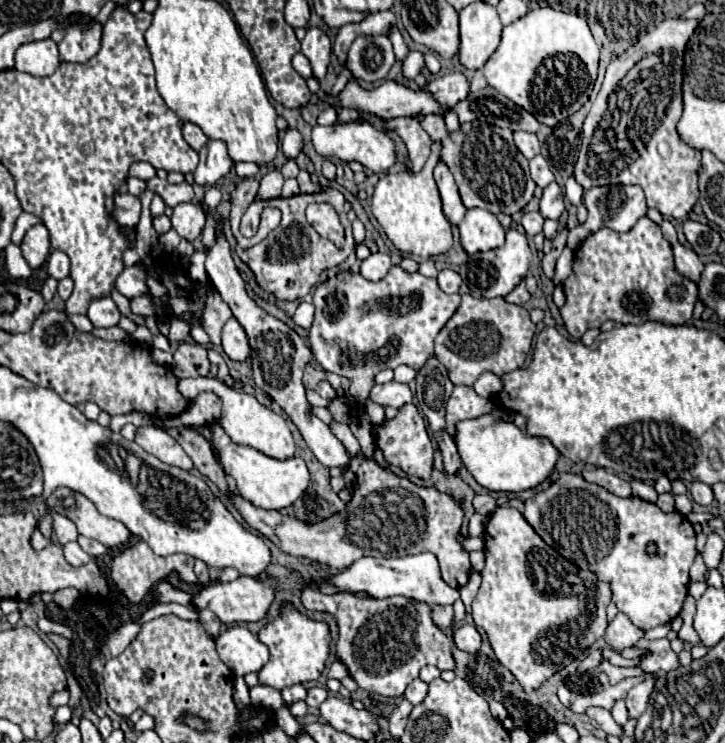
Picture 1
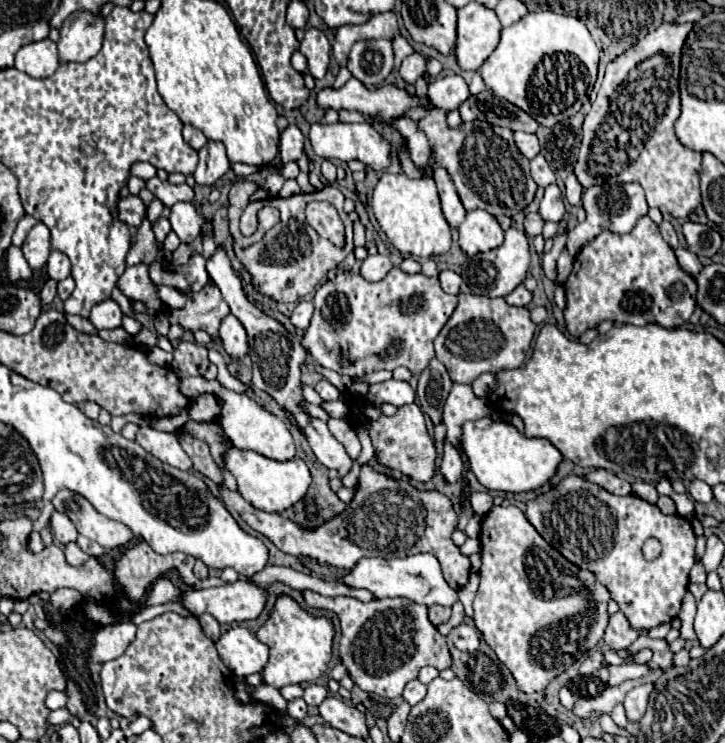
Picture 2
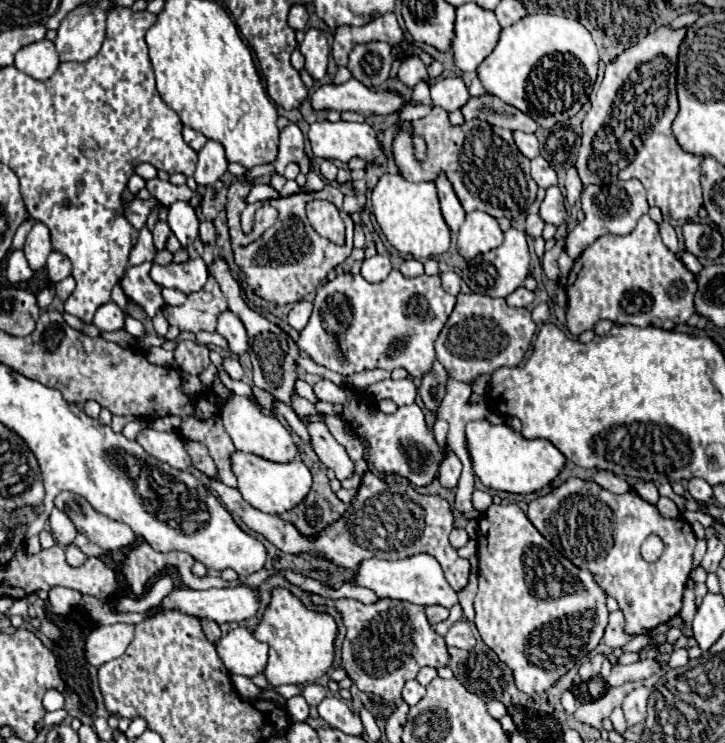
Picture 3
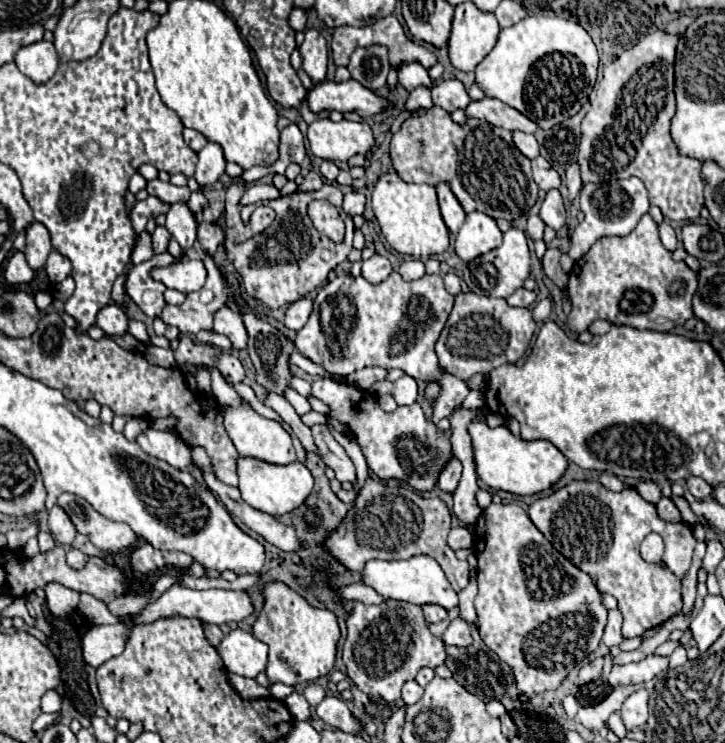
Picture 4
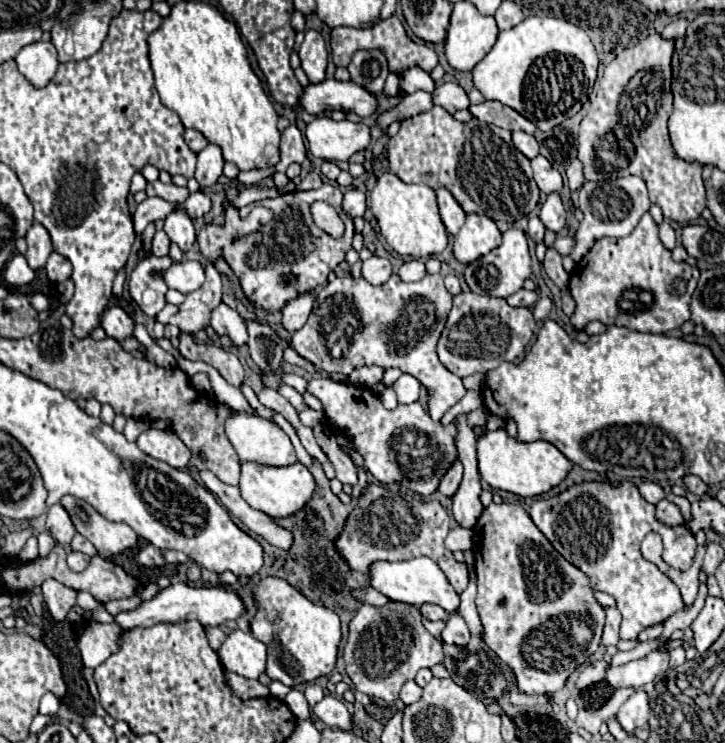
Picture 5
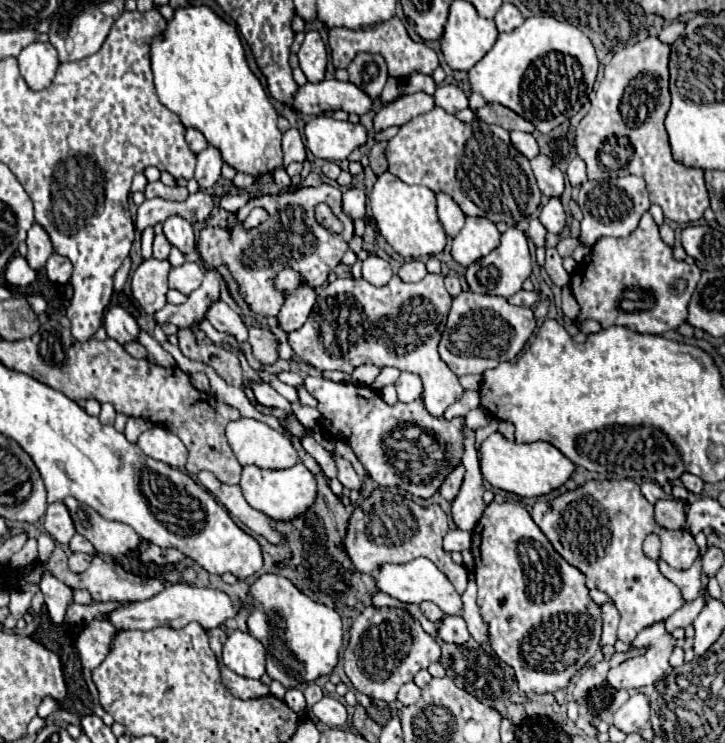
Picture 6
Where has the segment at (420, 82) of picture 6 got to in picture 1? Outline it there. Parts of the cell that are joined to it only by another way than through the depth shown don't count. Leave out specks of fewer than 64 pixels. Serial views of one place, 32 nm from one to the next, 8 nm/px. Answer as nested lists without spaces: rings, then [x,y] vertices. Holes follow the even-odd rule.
[[[412,50],[412,52],[406,56],[406,60],[404,60],[404,76],[414,78],[414,76],[416,76],[416,74],[422,70],[422,66],[424,66],[422,52]]]

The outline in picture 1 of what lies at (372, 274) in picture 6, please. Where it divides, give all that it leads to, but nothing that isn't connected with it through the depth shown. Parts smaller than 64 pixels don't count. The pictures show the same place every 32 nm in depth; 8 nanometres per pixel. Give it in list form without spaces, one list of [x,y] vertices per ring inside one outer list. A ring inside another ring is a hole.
[[[376,252],[376,254],[370,254],[366,260],[362,260],[360,274],[362,274],[366,280],[378,282],[378,280],[382,280],[382,278],[388,274],[390,266],[392,266],[390,256],[388,256],[388,254],[382,254],[382,252]]]

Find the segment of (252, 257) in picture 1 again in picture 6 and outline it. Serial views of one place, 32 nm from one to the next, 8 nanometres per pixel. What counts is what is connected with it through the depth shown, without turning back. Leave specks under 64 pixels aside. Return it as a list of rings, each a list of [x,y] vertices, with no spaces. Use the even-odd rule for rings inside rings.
[[[322,184],[318,188],[292,188],[284,194],[264,196],[258,202],[258,206],[270,212],[270,220],[266,220],[254,230],[242,230],[240,226],[234,228],[230,234],[228,230],[220,230],[220,234],[216,234],[214,238],[206,238],[208,244],[204,246],[202,246],[202,232],[200,232],[198,250],[206,266],[216,268],[218,264],[224,262],[230,268],[232,276],[238,282],[242,298],[250,304],[250,308],[256,314],[276,316],[280,312],[280,304],[284,304],[282,302],[284,294],[278,292],[276,288],[276,272],[280,272],[280,268],[292,268],[300,272],[302,284],[310,288],[322,286],[328,274],[340,264],[344,252],[348,250],[348,244],[354,236],[354,224],[352,218],[342,212],[342,192],[330,184]],[[318,202],[328,204],[334,210],[334,214],[344,222],[344,232],[340,236],[332,236],[316,222],[314,206]]]

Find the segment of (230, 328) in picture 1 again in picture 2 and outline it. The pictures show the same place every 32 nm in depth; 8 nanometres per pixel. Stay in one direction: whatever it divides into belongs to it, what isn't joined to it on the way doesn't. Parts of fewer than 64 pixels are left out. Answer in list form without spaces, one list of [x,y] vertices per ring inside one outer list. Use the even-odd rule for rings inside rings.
[[[232,314],[220,326],[220,338],[226,354],[234,360],[242,360],[248,354],[248,336],[244,326]]]

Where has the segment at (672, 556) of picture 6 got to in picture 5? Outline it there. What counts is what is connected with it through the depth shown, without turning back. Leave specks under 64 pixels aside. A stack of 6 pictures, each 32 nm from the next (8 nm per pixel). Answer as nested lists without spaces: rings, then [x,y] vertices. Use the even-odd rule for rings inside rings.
[[[604,482],[572,484],[552,498],[536,500],[530,506],[530,518],[568,562],[588,574],[596,590],[616,598],[622,614],[622,640],[636,638],[644,628],[662,624],[684,608],[678,586],[660,572],[656,564],[642,558],[640,542],[648,532],[658,532],[664,540],[664,562],[680,572],[690,568],[698,544],[688,526],[680,524],[668,528],[666,524],[660,524],[660,520],[656,520],[654,504],[646,502],[634,484],[622,482],[620,488],[610,488]]]

